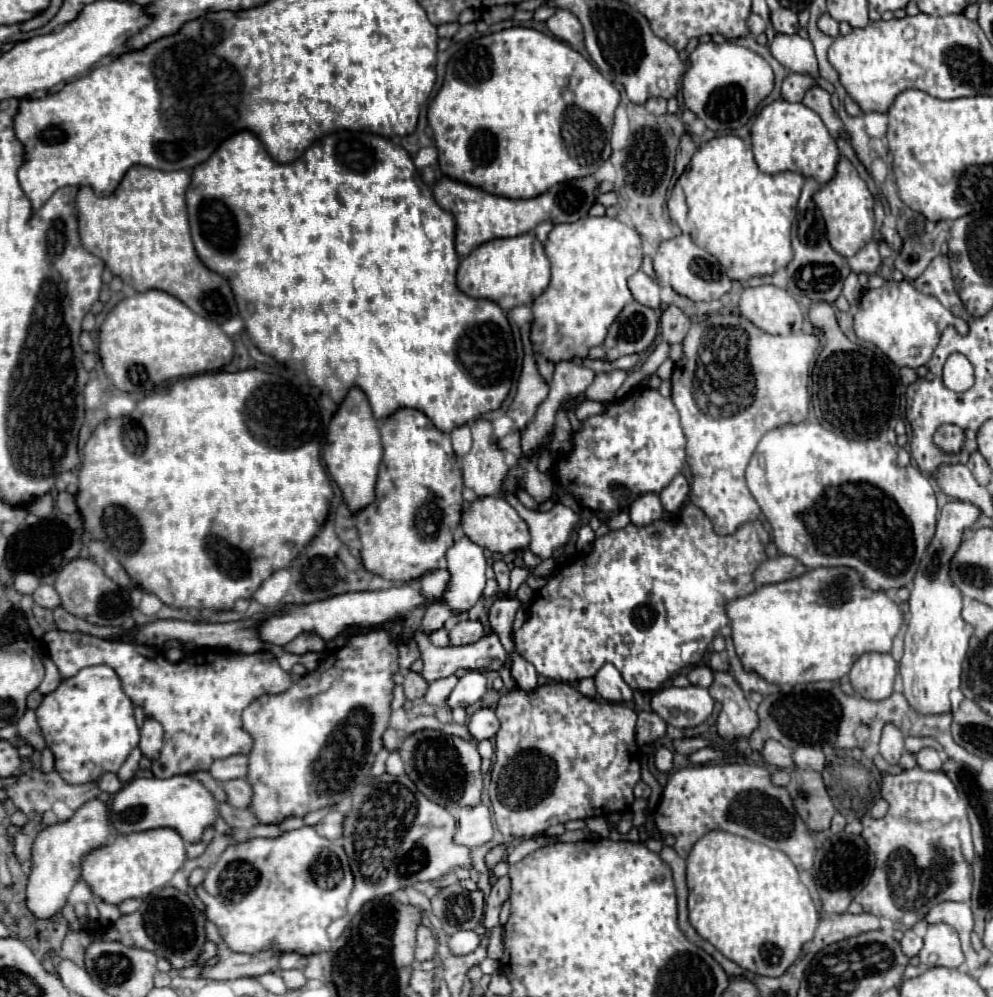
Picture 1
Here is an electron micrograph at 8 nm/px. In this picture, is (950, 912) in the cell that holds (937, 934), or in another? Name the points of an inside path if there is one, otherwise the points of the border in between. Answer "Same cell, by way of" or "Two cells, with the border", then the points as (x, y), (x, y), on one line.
Two cells, with the border (925, 925), (938, 923), (951, 925), (951, 928), (954, 928), (958, 932), (961, 945)

